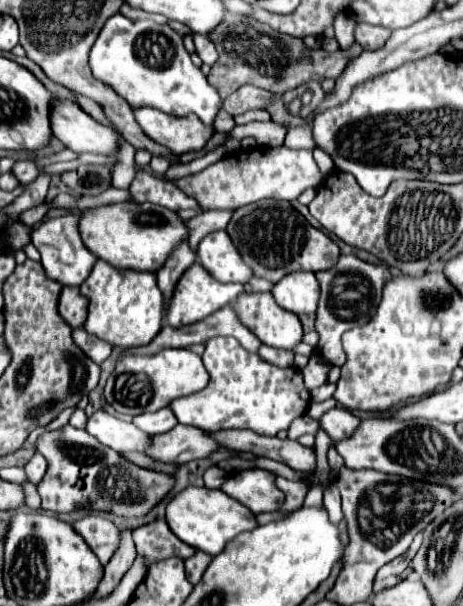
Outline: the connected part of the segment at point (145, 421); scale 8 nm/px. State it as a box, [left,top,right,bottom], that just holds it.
[133,408,177,434]

